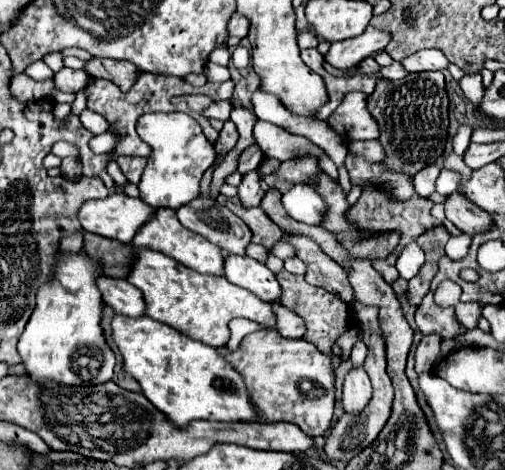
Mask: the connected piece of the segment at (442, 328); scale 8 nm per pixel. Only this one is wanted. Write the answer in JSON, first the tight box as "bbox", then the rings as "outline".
{"bbox":[415,277,465,339],"outline":[[[435,277],[431,281],[429,293],[423,297],[421,305],[417,307],[417,313],[415,313],[417,327],[423,335],[437,333],[437,335],[441,335],[441,339],[453,339],[455,335],[463,333],[465,329],[455,319],[455,309],[453,307],[443,309],[433,301],[433,291],[435,291]]]}

